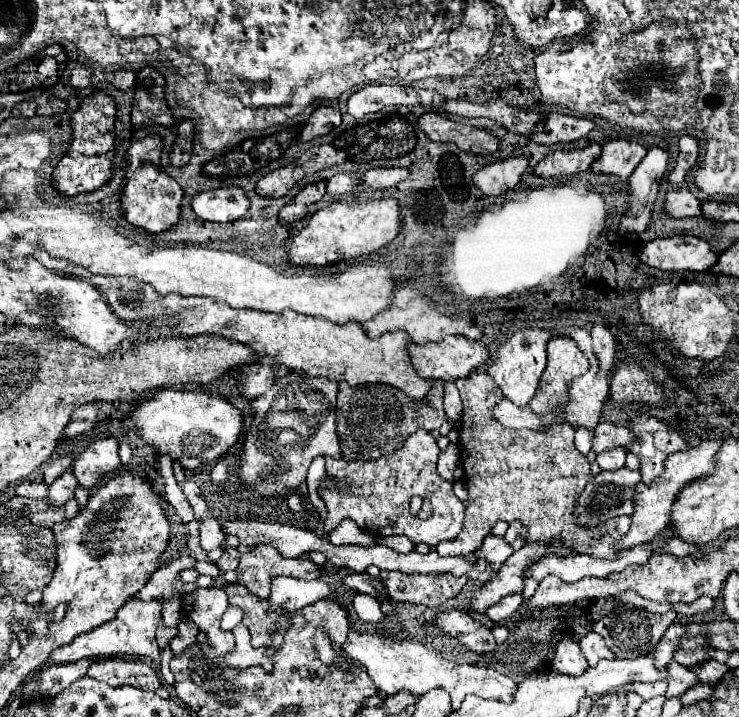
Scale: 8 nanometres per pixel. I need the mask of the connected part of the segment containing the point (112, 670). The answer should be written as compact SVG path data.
M103 659L93 661L87 669L87 675L105 681L113 687L119 685L133 685L145 691L157 691L161 687L161 679L157 669L143 661L125 661L125 659Z

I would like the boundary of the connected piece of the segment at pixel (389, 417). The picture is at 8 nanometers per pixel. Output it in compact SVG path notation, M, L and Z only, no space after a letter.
M437 381L425 401L411 399L391 385L347 385L339 383L337 393L337 435L341 439L341 459L373 461L397 451L417 429L439 429L447 417L443 411L443 381Z

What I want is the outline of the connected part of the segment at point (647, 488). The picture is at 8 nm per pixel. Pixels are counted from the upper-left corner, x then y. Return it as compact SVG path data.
M713 439L713 441L701 441L695 447L689 447L685 451L677 451L671 453L665 459L665 469L661 473L661 477L657 477L657 481L653 481L653 485L645 485L639 483L635 493L633 493L633 501L635 501L635 511L631 515L631 527L629 533L625 533L615 545L617 547L631 547L631 543L647 543L651 541L659 531L663 531L669 525L669 513L671 513L671 505L675 503L677 493L689 485L691 481L713 473L715 465L713 465L713 455L719 451L721 447L721 439Z

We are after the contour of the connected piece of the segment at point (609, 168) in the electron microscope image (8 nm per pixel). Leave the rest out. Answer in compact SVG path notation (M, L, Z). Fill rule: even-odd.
M613 139L603 145L603 153L591 165L591 171L627 179L645 155L647 155L647 149L637 143L629 143L625 139Z

